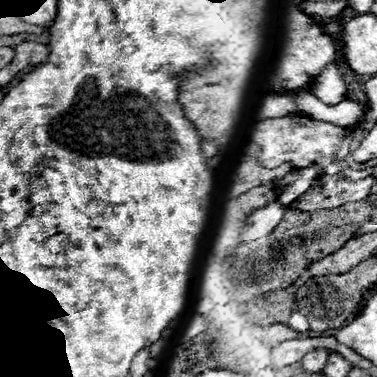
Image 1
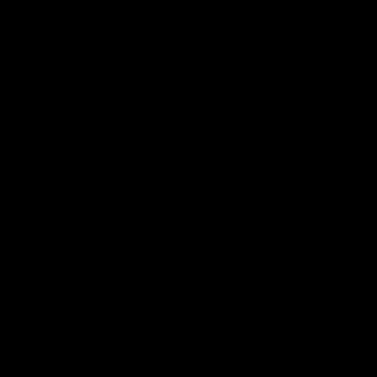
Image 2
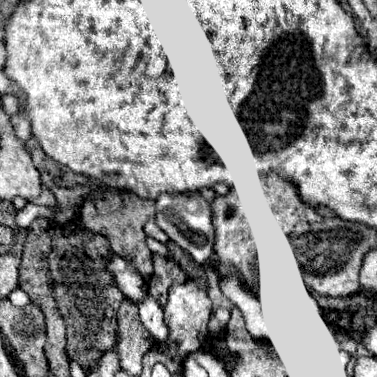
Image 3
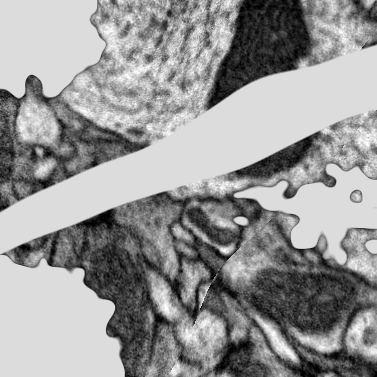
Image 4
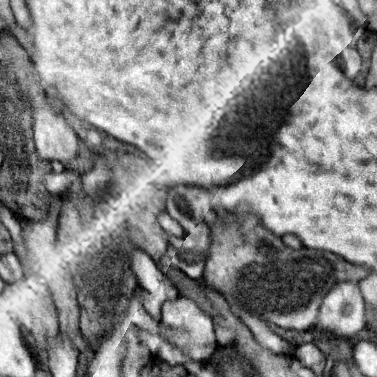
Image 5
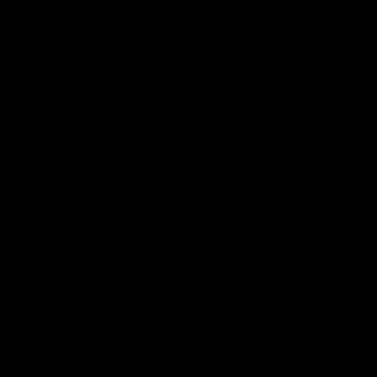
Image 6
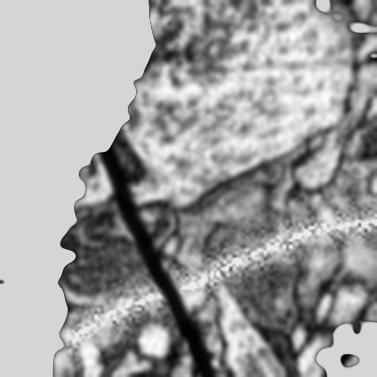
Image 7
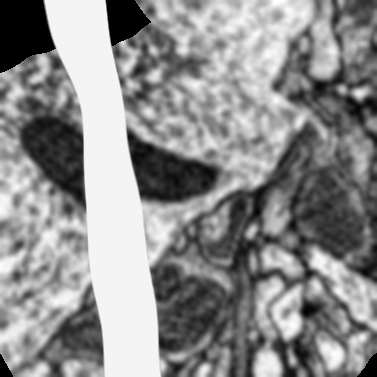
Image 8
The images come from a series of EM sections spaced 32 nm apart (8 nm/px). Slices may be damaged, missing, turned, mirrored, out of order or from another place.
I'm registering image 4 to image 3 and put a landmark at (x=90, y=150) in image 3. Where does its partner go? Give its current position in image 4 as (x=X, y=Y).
(x=116, y=111)

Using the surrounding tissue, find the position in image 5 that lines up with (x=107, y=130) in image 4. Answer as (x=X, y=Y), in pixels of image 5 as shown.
(x=124, y=140)

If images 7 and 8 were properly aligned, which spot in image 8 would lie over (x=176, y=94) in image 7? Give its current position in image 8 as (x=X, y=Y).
(x=189, y=93)

